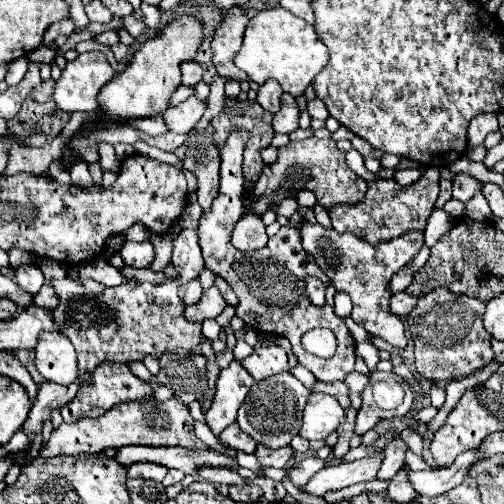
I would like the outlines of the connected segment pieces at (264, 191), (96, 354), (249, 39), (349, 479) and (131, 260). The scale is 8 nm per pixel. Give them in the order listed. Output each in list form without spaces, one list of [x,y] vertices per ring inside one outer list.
[[[315,136],[299,142],[289,142],[287,146],[279,148],[279,156],[273,164],[267,164],[253,184],[255,196],[255,214],[261,216],[269,208],[277,206],[287,196],[293,196],[293,190],[313,190],[317,194],[317,202],[321,206],[331,206],[339,202],[349,202],[349,198],[363,198],[367,192],[367,182],[351,172],[345,164],[345,154],[337,150],[333,140],[319,140]]]
[[[195,228],[191,230],[181,230],[179,236],[175,238],[175,248],[173,248],[173,268],[179,272],[179,278],[175,280],[167,280],[165,284],[151,284],[151,282],[143,282],[143,284],[119,284],[115,288],[107,288],[101,294],[91,294],[85,290],[85,286],[81,282],[75,280],[53,280],[53,288],[57,292],[57,298],[61,302],[63,308],[55,308],[53,310],[53,320],[57,320],[57,324],[61,324],[61,332],[73,342],[75,350],[77,350],[77,372],[79,376],[93,370],[97,364],[101,362],[119,362],[119,364],[131,364],[133,360],[143,360],[147,354],[153,358],[161,358],[165,352],[177,352],[177,350],[187,350],[191,352],[195,346],[201,344],[201,324],[185,320],[185,304],[179,298],[177,290],[181,284],[193,280],[199,276],[199,272],[203,270],[203,256],[201,256],[201,248],[197,242],[197,232]]]
[[[278,6],[263,10],[249,20],[243,36],[243,48],[235,56],[235,66],[257,84],[265,84],[269,78],[273,78],[291,96],[301,96],[313,78],[325,68],[327,60],[327,48],[317,38],[315,28]]]
[[[373,454],[349,464],[339,464],[339,466],[329,466],[323,468],[321,472],[317,472],[307,484],[305,484],[305,492],[323,496],[329,490],[341,490],[359,482],[369,482],[375,480],[381,464],[383,464],[385,454]]]
[[[149,240],[145,242],[125,242],[121,248],[121,258],[127,266],[133,268],[149,268],[149,264],[155,260],[155,252]]]

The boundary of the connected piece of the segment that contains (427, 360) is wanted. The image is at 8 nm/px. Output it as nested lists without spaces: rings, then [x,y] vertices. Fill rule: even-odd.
[[[437,288],[425,294],[423,298],[419,298],[417,306],[407,316],[407,326],[415,342],[415,372],[425,380],[439,382],[439,380],[449,380],[449,378],[463,378],[487,366],[495,358],[495,354],[489,342],[491,336],[483,328],[483,312],[485,312],[485,304],[481,300],[469,298],[469,296],[457,296],[449,292],[447,288]]]

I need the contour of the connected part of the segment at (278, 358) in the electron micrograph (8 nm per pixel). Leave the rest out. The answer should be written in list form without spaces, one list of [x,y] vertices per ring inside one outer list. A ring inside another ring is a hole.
[[[263,346],[255,348],[247,358],[239,360],[239,364],[259,382],[267,376],[273,376],[277,372],[289,370],[287,364],[287,352],[281,346]]]

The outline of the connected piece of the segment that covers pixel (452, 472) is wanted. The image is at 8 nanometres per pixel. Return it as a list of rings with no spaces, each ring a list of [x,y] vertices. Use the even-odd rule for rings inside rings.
[[[469,450],[463,452],[451,466],[447,468],[435,468],[435,470],[425,470],[425,472],[411,472],[409,470],[409,482],[413,484],[417,494],[423,496],[439,496],[455,488],[457,484],[463,482],[467,472],[471,470],[473,464],[477,464],[479,450]]]

